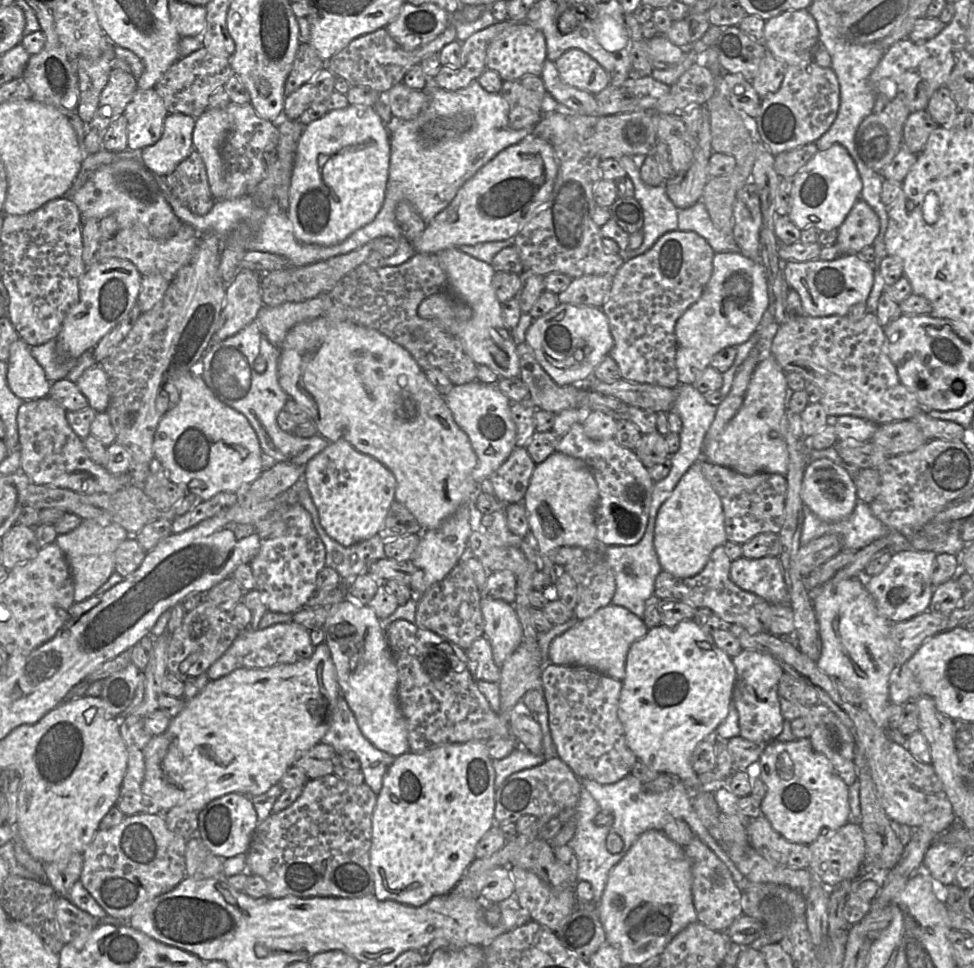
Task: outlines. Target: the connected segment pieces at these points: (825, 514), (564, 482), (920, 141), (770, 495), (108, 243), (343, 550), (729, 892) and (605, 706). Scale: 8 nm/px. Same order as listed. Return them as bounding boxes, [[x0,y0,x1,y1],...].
[[802,458,858,522],[522,452,604,584],[903,110,938,154],[702,461,787,544],[98,224,199,281],[318,527,384,581],[683,836,743,933],[541,663,638,784]]

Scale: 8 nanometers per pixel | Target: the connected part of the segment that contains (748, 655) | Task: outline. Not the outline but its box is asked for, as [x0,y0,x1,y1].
[732,649,784,746]

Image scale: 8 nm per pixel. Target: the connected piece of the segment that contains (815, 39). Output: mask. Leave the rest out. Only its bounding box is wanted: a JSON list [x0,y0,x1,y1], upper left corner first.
[763,9,821,66]

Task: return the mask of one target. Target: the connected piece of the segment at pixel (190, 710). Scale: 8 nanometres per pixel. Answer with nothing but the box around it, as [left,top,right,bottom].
[142,642,340,813]

